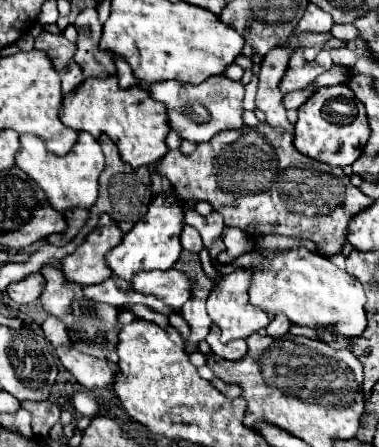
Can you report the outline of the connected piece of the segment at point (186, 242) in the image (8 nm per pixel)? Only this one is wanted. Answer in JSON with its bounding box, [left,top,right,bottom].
[181,226,203,252]

